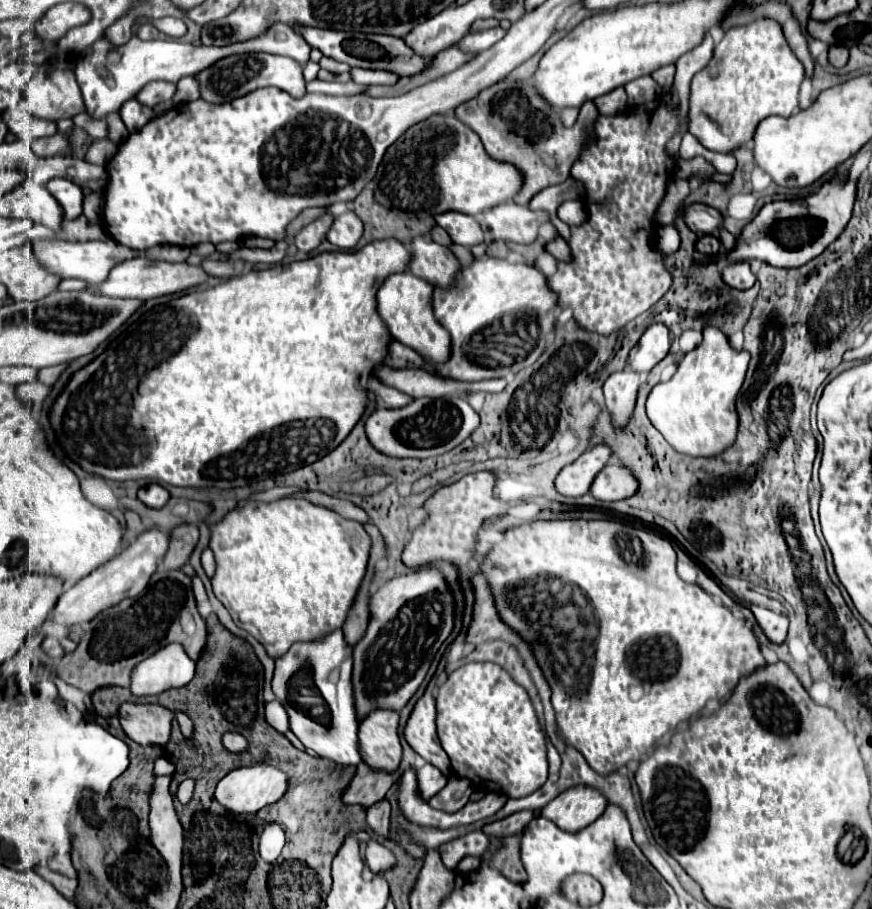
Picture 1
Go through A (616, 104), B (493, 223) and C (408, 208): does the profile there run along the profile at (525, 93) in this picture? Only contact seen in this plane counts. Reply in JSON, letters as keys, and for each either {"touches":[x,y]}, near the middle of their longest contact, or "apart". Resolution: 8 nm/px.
{"A":{"touches":[595,107]},"B":{"touches":[518,203]},"C":{"touches":[489,155]}}

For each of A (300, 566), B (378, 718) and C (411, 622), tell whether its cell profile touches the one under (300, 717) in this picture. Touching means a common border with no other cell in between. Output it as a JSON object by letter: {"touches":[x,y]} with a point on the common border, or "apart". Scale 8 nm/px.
{"A":{"touches":[308,641]},"B":{"touches":[358,741]},"C":{"touches":[353,685]}}

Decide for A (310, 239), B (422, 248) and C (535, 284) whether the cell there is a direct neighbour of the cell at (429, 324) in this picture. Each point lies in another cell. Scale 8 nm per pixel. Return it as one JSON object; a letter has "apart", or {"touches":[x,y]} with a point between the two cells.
{"A":"apart","B":{"touches":[419,277]},"C":{"touches":[443,327]}}

